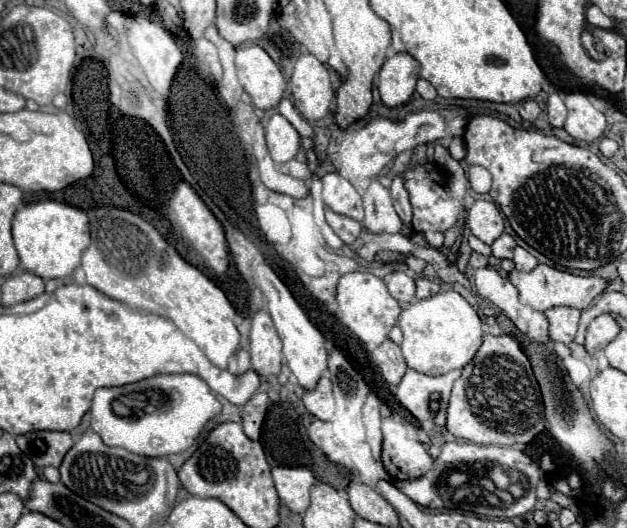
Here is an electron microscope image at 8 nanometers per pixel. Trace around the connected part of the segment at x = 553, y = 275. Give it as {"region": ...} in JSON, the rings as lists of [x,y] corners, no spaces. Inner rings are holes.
{"region":[[[537,265],[533,271],[529,273],[523,273],[523,271],[517,271],[513,269],[509,273],[509,279],[511,283],[519,289],[519,299],[521,303],[537,309],[537,311],[547,311],[551,307],[557,307],[557,305],[567,305],[567,307],[575,307],[575,309],[587,309],[591,305],[591,301],[601,295],[607,287],[607,279],[605,277],[583,277],[583,275],[573,275],[573,273],[567,273],[567,271],[559,271],[559,269],[553,269],[549,265]]]}

